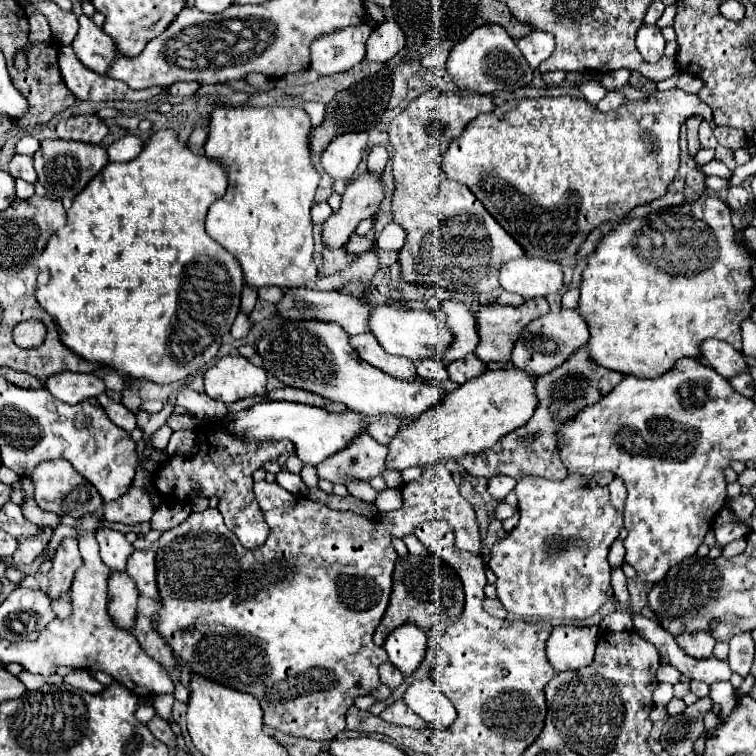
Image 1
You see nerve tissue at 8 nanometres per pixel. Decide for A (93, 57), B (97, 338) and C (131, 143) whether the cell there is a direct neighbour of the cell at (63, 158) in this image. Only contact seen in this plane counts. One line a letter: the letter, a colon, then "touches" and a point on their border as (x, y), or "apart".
A: apart
B: touches (87, 184)
C: touches (107, 155)

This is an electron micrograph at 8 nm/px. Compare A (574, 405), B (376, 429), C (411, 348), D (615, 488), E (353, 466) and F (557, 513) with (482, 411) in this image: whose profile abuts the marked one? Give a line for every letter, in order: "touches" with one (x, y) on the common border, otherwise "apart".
A: touches (508, 431)
B: touches (395, 432)
C: apart
D: apart
E: touches (386, 457)
F: apart

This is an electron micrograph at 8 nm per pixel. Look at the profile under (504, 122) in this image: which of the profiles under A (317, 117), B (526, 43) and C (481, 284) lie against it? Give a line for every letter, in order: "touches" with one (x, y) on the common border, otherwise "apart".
A: apart
B: apart
C: touches (472, 191)

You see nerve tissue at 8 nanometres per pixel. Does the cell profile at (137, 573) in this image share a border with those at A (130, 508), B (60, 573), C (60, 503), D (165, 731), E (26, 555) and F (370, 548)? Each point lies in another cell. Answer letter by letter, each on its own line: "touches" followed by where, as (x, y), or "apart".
A: apart
B: apart
C: apart
D: apart
E: apart
F: touches (155, 574)

